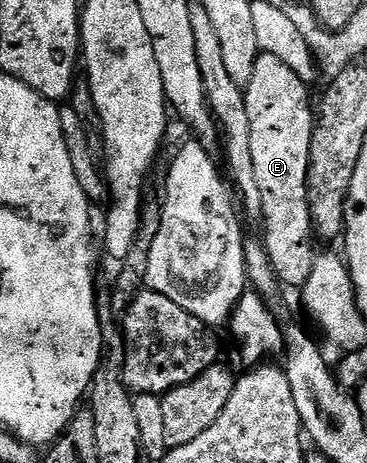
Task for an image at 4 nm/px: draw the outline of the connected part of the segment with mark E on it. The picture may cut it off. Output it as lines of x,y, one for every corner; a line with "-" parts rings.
260,52
248,85
244,86
247,119
251,125
251,163
255,165
255,183
261,196
261,221
265,225
263,244
273,273
282,286
302,287
311,275
315,250
309,240
314,240
315,230
309,210
309,147
315,120
314,110
309,109
310,86
291,71
282,60

